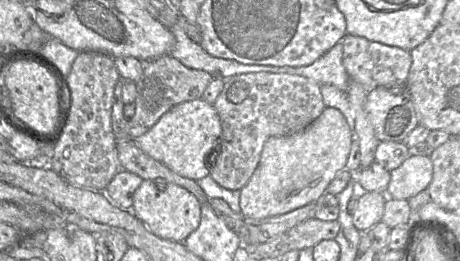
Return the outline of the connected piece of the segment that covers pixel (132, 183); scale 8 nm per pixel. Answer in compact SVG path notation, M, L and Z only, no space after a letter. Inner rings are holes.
M119 169L105 188L109 203L124 210L131 210L133 196L143 179L126 169Z

